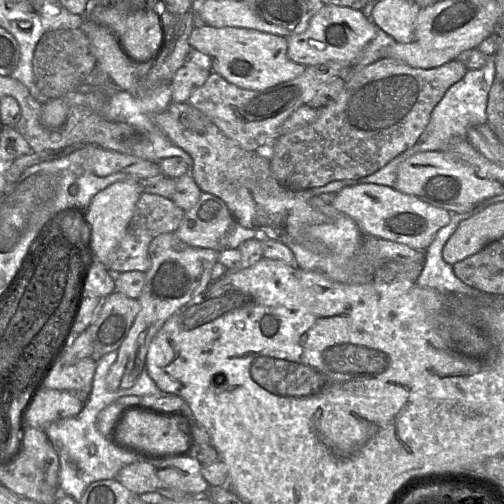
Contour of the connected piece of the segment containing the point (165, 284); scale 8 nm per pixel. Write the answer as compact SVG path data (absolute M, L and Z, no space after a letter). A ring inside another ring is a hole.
M174 232L156 236L148 247L150 268L146 272L145 284L138 301L139 312L129 330L129 333L117 350L117 359L111 366L107 377L106 387L110 392L131 388L145 368L146 355L149 345L164 323L180 308L200 295L212 282L211 273L219 258L219 251L207 248L192 247L181 241Z

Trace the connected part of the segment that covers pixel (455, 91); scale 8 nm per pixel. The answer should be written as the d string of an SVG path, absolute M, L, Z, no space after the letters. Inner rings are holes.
M495 55L488 56L488 61L480 69L467 70L464 77L452 85L431 113L430 120L418 141L410 148L393 158L384 167L365 179L365 183L395 186L398 168L410 156L425 152L444 150L454 138L466 138L467 130L473 126L485 123L487 120L487 101L489 90L495 78Z

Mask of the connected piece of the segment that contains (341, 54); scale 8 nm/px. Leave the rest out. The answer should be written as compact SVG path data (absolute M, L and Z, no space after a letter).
M324 5L309 21L306 30L287 38L290 60L304 66L331 61L353 60L375 37L375 26L360 10L350 7Z

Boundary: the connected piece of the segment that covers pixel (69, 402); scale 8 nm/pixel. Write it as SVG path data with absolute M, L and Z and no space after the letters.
M44 388L24 412L24 424L45 430L54 421L78 415L83 405L74 392Z

